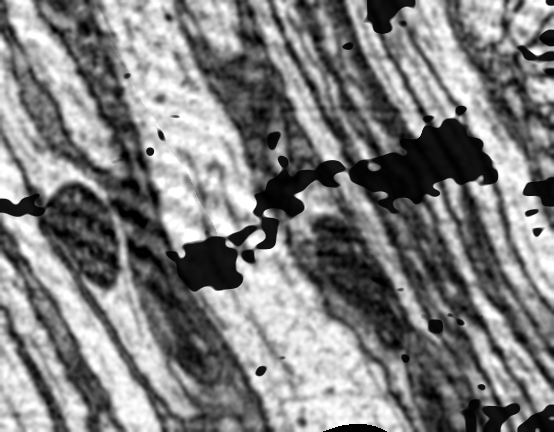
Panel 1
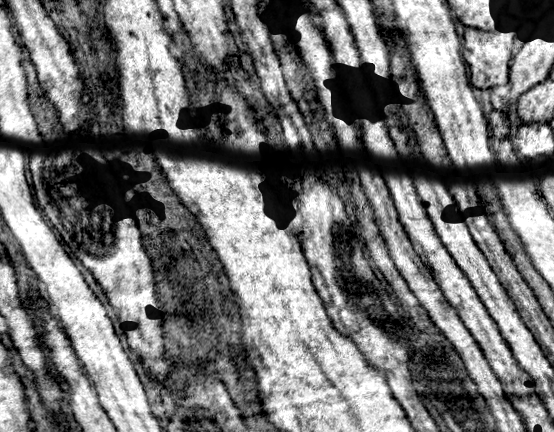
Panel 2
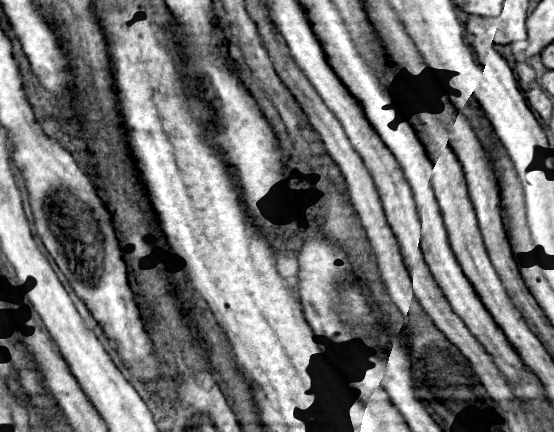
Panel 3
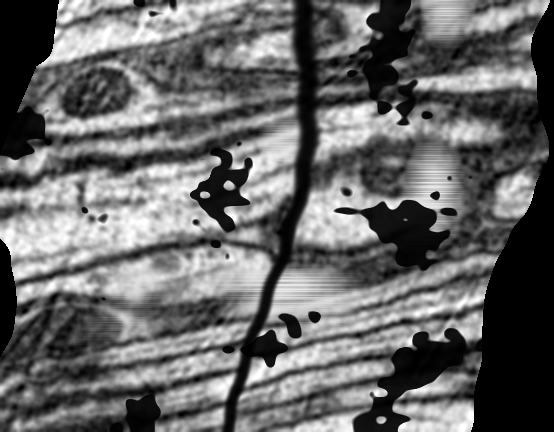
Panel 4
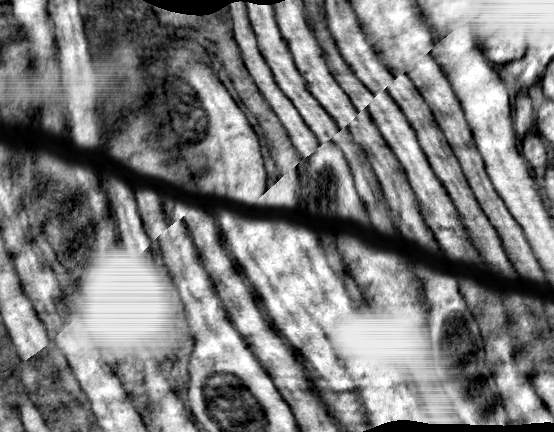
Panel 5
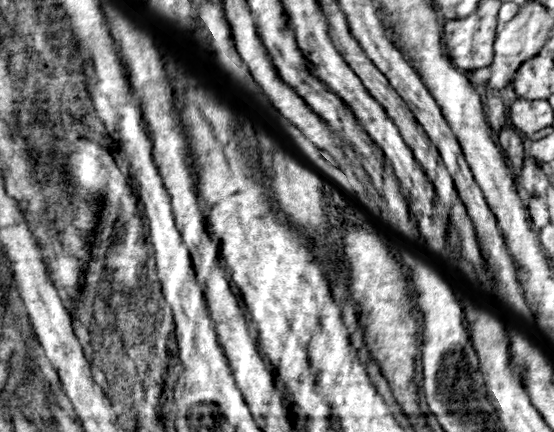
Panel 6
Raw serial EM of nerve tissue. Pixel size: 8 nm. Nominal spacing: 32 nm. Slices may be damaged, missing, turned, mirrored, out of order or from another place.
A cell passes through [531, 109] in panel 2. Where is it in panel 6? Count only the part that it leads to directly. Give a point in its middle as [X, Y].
[537, 79]

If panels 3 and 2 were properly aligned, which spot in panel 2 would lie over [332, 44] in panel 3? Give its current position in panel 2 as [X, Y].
[341, 51]

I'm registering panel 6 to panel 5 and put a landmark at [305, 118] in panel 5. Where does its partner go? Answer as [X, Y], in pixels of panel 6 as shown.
[314, 106]

